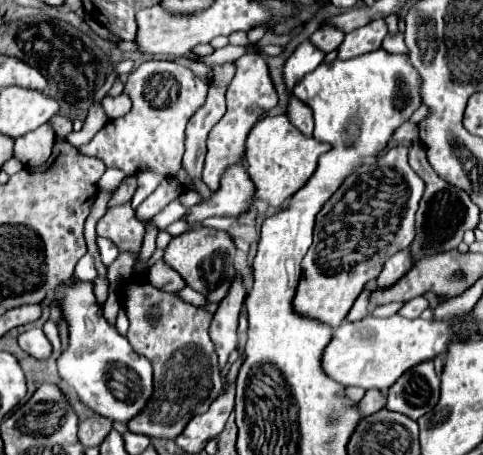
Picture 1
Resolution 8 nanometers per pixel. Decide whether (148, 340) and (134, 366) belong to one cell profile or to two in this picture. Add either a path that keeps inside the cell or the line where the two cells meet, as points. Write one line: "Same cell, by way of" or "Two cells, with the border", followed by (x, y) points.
Two cells, with the border (125, 424), (132, 420), (148, 404), (153, 390), (152, 365), (146, 357), (140, 356), (131, 347), (126, 336)

